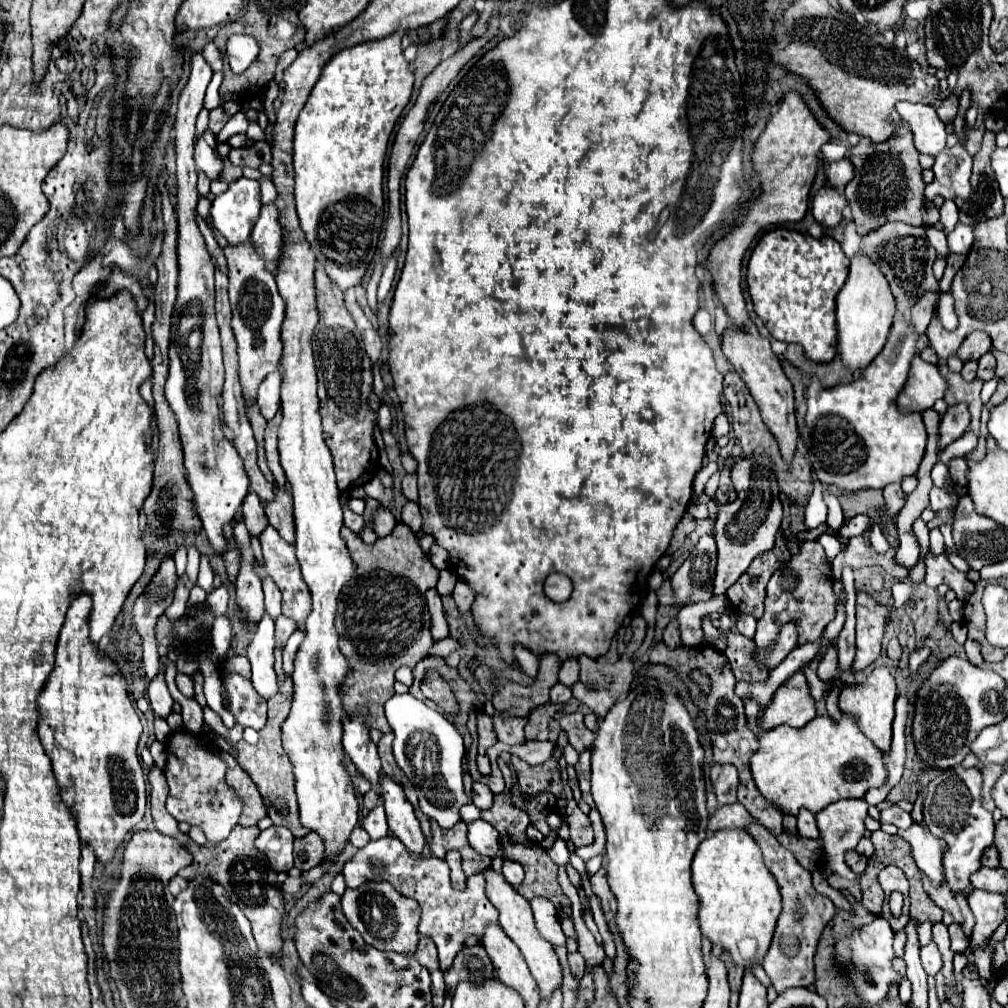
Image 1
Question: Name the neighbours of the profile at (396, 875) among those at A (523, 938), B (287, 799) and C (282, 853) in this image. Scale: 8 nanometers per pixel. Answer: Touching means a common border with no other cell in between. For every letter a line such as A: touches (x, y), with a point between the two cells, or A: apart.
A: touches (489, 899)
B: apart
C: apart

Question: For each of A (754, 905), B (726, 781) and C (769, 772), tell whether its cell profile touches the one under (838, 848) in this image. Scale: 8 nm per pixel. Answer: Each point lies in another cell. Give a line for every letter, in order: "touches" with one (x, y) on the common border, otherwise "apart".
A: apart
B: apart
C: touches (839, 800)

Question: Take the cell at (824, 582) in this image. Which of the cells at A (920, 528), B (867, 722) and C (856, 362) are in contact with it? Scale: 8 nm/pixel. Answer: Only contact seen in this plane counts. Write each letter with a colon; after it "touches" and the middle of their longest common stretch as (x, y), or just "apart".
A: apart
B: apart
C: apart

